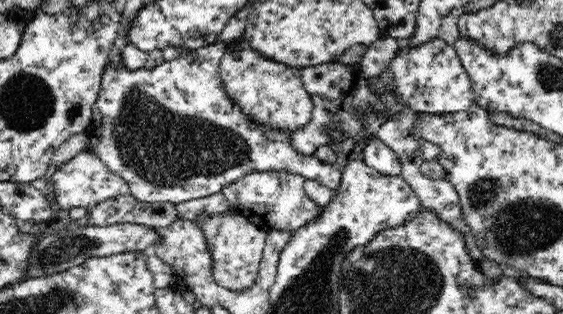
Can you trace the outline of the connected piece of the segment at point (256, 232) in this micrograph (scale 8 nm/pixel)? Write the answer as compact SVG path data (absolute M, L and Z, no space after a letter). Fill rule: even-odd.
M227 212L227 214L211 214L211 216L205 214L195 218L195 221L207 236L207 244L210 244L211 257L213 257L211 269L213 269L215 281L235 291L250 287L259 272L267 233L238 213Z

